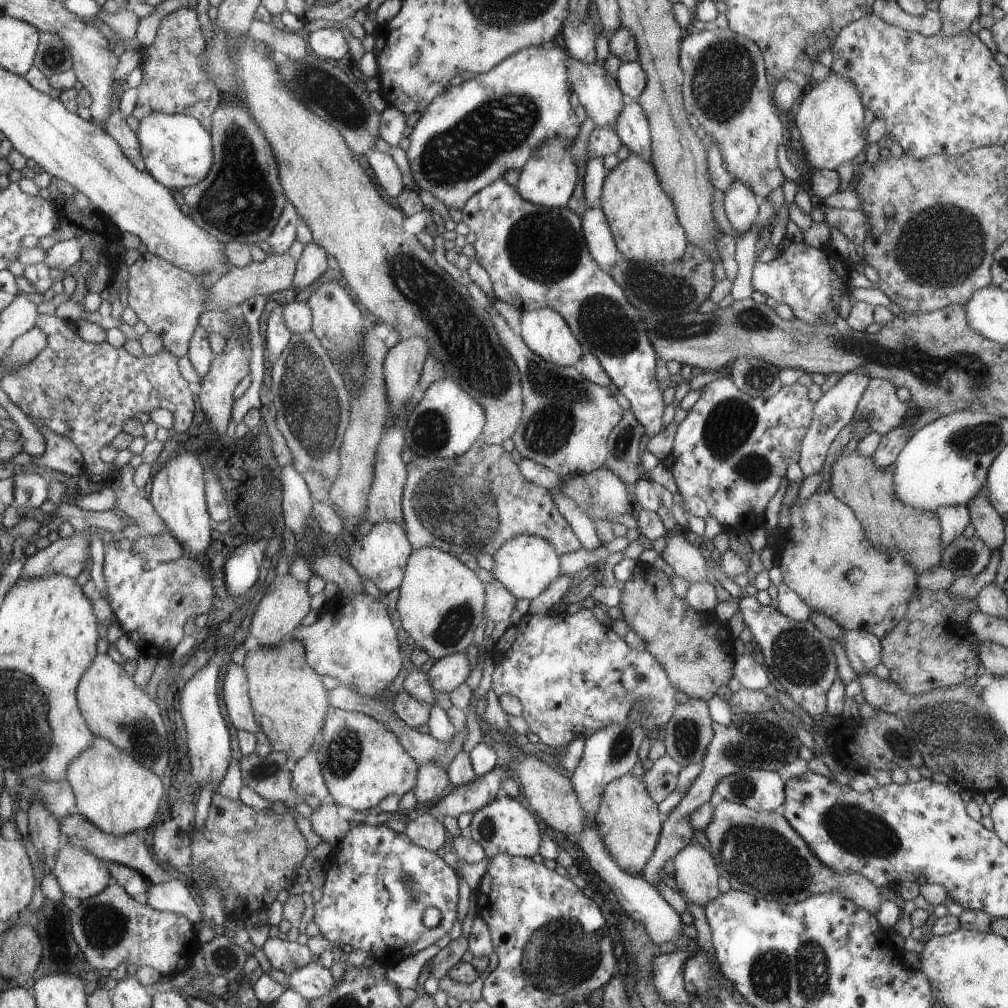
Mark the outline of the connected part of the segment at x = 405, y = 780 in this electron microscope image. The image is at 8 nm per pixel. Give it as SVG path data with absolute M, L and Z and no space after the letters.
M332 708L321 732L320 764L332 802L365 811L386 796L404 796L418 782L420 764L407 752L394 729L358 711Z

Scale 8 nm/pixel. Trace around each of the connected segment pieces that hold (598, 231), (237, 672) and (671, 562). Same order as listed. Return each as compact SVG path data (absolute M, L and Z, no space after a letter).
M600 207L587 208L583 214L583 235L586 237L587 248L600 268L608 273L612 266L620 260L621 254L616 248L612 230Z
M240 664L226 666L224 682L224 706L228 708L230 724L237 730L259 730L255 712L251 708L250 682L247 680L247 669Z
M674 531L666 537L666 547L661 557L673 569L676 576L680 576L689 583L708 582L708 568L705 556L692 544L690 537Z

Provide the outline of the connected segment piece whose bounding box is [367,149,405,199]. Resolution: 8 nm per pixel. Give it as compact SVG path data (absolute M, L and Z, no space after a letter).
M378 149L370 152L367 158L380 186L388 193L390 199L397 199L405 187L402 183L402 174L400 174L400 169L394 159Z

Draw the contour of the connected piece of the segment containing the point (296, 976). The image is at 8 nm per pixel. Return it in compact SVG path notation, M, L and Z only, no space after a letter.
M316 961L302 968L296 968L288 976L289 988L308 1001L322 998L324 994L330 994L330 990L334 990L334 984L336 982L331 977L330 969L322 968L320 964L316 964Z

